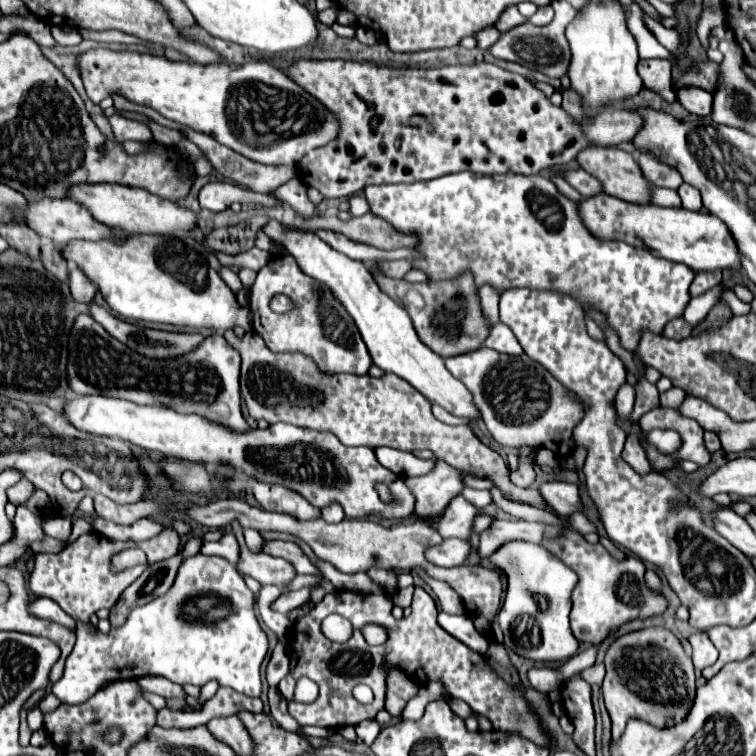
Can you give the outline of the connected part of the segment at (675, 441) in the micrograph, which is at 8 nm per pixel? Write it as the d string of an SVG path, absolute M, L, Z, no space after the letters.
M654 430L650 432L648 442L654 444L660 452L674 452L680 448L680 436L674 430Z

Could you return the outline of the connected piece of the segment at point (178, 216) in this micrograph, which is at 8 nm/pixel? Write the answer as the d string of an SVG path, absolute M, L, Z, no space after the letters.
M76 184L76 188L68 188L68 198L84 204L96 220L108 224L110 228L124 230L130 234L170 234L174 230L190 232L192 224L196 224L198 216L188 208L182 208L170 200L162 200L142 188L130 188L122 184Z

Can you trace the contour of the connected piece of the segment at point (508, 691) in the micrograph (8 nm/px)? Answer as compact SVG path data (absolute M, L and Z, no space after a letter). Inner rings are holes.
M416 588L414 600L412 600L412 614L408 618L396 620L392 616L392 600L384 594L360 594L360 592L348 592L340 590L334 594L324 596L320 604L316 604L306 616L298 618L292 624L290 632L290 672L286 678L278 684L278 690L288 700L288 712L298 720L298 724L308 726L322 726L322 728L340 728L340 726L356 726L362 720L374 720L378 710L384 708L386 698L386 670L390 666L396 666L408 676L416 678L416 672L420 674L420 668L426 674L426 680L442 680L448 688L448 692L454 698L460 698L470 704L470 708L482 716L486 716L496 730L502 730L506 734L520 734L530 738L532 742L540 746L550 746L550 740L546 732L540 728L538 718L528 708L524 694L514 692L484 660L484 656L476 654L468 646L464 646L460 640L456 640L452 634L448 634L444 628L440 628L436 616L436 602L432 596ZM340 614L352 622L352 636L344 644L330 642L322 630L320 624L326 616ZM366 624L378 624L384 626L388 640L382 646L368 646L368 642L362 636L362 628ZM298 678L310 678L320 686L320 694L310 704L294 702L294 686ZM356 684L368 684L374 692L374 700L370 704L360 704L352 688Z

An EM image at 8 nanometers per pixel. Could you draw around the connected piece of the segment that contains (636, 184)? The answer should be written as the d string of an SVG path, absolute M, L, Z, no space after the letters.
M590 146L590 148L584 148L576 156L576 162L588 174L596 176L596 180L600 180L600 184L604 184L606 194L616 196L616 198L620 198L624 202L634 202L634 204L648 204L650 202L650 184L646 182L642 170L638 168L636 160L632 158L632 154L628 154L628 152L620 150L620 148Z

